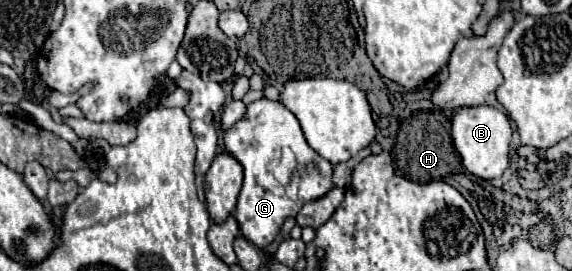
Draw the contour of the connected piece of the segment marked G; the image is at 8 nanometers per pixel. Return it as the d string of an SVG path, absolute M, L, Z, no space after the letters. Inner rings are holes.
M263 97L255 103L251 103L251 105L247 105L245 117L239 119L231 129L225 131L225 153L235 157L239 161L239 165L243 167L245 177L243 177L243 187L241 187L241 195L239 195L237 209L235 209L235 219L239 223L243 237L247 241L251 241L255 247L265 247L265 245L273 243L273 239L277 237L277 233L279 233L279 229L285 221L285 217L295 217L307 201L313 201L313 199L325 195L333 187L331 185L333 165L329 161L321 159L307 145L297 117L289 109L285 109L279 101L269 101L269 99ZM285 149L293 151L295 161L305 167L305 179L299 185L297 197L291 197L285 191L285 187L275 179L275 171L281 165ZM299 159L313 159L319 175L317 177L307 175L307 171L309 171L307 163L309 161L301 163Z

